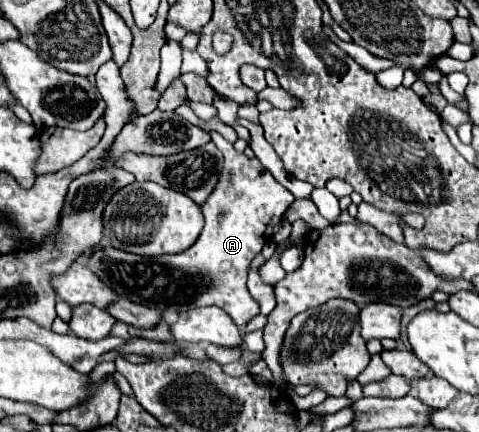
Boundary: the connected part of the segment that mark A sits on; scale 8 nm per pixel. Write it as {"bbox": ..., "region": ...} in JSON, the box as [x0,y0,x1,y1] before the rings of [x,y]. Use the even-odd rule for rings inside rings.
{"bbox":[87,131,295,327],"region":[[[211,131],[211,139],[225,155],[225,165],[215,191],[201,205],[205,227],[195,245],[183,253],[159,257],[141,257],[113,247],[95,247],[87,257],[87,267],[91,267],[91,271],[95,271],[95,275],[99,275],[117,295],[145,307],[179,313],[217,305],[243,327],[259,313],[259,305],[247,291],[249,263],[261,253],[263,245],[273,235],[273,225],[283,219],[283,213],[295,197],[275,181],[259,159],[247,159],[243,153],[237,153],[217,131]]]}

